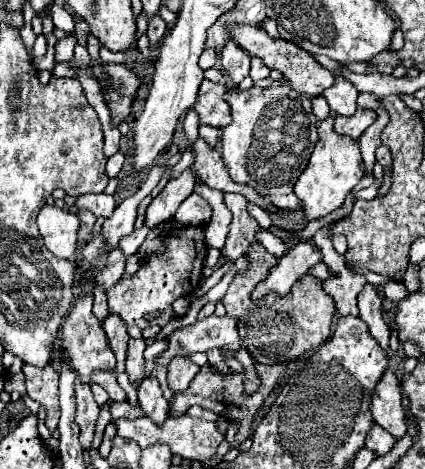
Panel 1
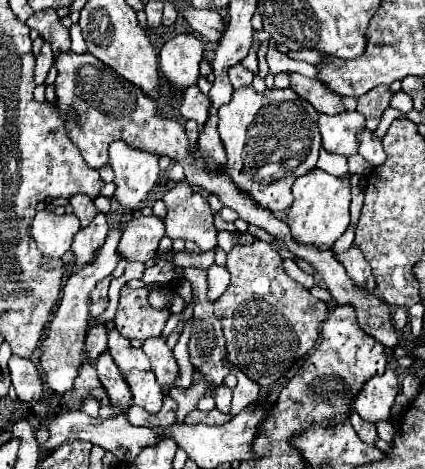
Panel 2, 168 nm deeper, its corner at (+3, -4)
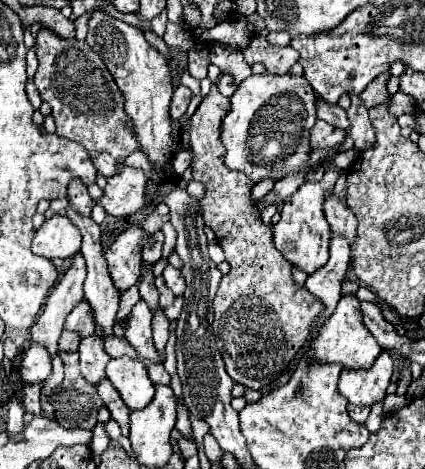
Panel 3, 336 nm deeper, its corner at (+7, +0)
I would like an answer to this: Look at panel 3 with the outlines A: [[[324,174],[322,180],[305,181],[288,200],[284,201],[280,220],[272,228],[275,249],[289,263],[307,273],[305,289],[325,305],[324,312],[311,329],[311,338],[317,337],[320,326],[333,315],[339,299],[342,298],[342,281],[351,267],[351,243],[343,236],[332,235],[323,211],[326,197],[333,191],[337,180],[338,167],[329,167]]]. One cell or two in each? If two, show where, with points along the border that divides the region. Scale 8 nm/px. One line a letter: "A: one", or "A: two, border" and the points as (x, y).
A: two, border (331, 234), (328, 257), (325, 263), (307, 275)

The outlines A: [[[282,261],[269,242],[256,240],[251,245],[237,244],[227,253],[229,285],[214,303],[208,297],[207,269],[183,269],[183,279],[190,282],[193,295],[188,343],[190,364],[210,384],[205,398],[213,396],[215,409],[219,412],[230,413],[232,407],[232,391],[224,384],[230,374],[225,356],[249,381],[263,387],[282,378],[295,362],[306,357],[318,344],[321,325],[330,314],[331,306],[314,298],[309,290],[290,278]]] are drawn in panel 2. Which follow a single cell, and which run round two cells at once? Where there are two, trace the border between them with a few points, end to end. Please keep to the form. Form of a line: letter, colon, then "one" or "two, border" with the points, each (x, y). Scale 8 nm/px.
A: two, border (214, 303), (213, 313), (221, 324), (226, 355)

